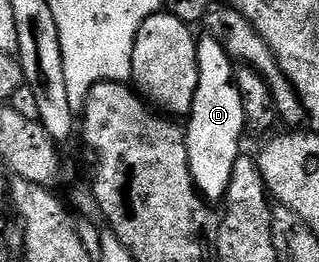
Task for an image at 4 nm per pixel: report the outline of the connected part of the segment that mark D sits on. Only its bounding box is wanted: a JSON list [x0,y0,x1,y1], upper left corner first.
[185,34,246,201]

